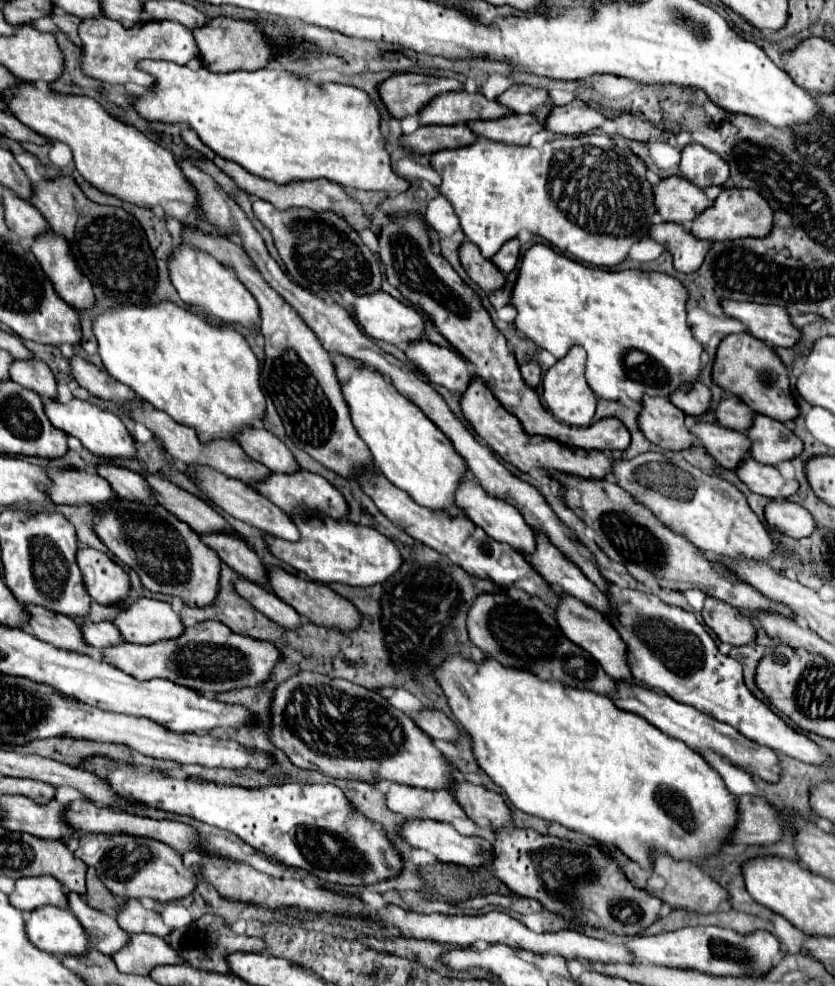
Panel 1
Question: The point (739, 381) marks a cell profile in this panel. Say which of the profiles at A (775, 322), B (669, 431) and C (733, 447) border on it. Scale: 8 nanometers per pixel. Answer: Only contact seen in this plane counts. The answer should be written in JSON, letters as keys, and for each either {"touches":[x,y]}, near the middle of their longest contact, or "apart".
{"A":{"touches":[760,339]},"B":"apart","C":"apart"}

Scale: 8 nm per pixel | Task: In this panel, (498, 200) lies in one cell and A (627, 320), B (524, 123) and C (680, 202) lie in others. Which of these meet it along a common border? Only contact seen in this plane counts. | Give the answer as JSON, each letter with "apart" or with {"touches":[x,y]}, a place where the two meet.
{"A":{"touches":[572,258]},"B":{"touches":[502,142]},"C":{"touches":[653,200]}}

